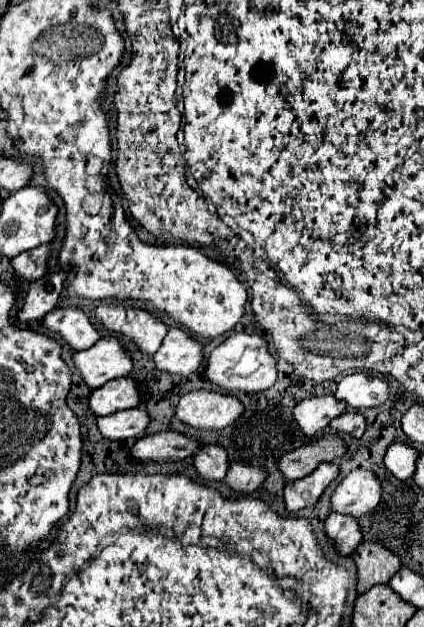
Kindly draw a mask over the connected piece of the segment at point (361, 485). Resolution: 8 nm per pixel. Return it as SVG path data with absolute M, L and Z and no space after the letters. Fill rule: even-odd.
M356 469L348 473L332 495L332 511L350 513L352 517L362 517L378 507L382 499L382 487L372 471Z

